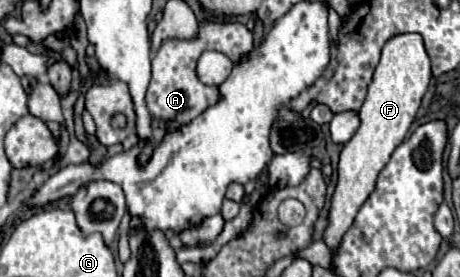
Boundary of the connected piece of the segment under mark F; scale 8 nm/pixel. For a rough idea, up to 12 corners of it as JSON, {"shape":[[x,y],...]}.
{"shape":[[392,36],[344,144],[334,252],[406,138],[432,78],[424,40]]}

